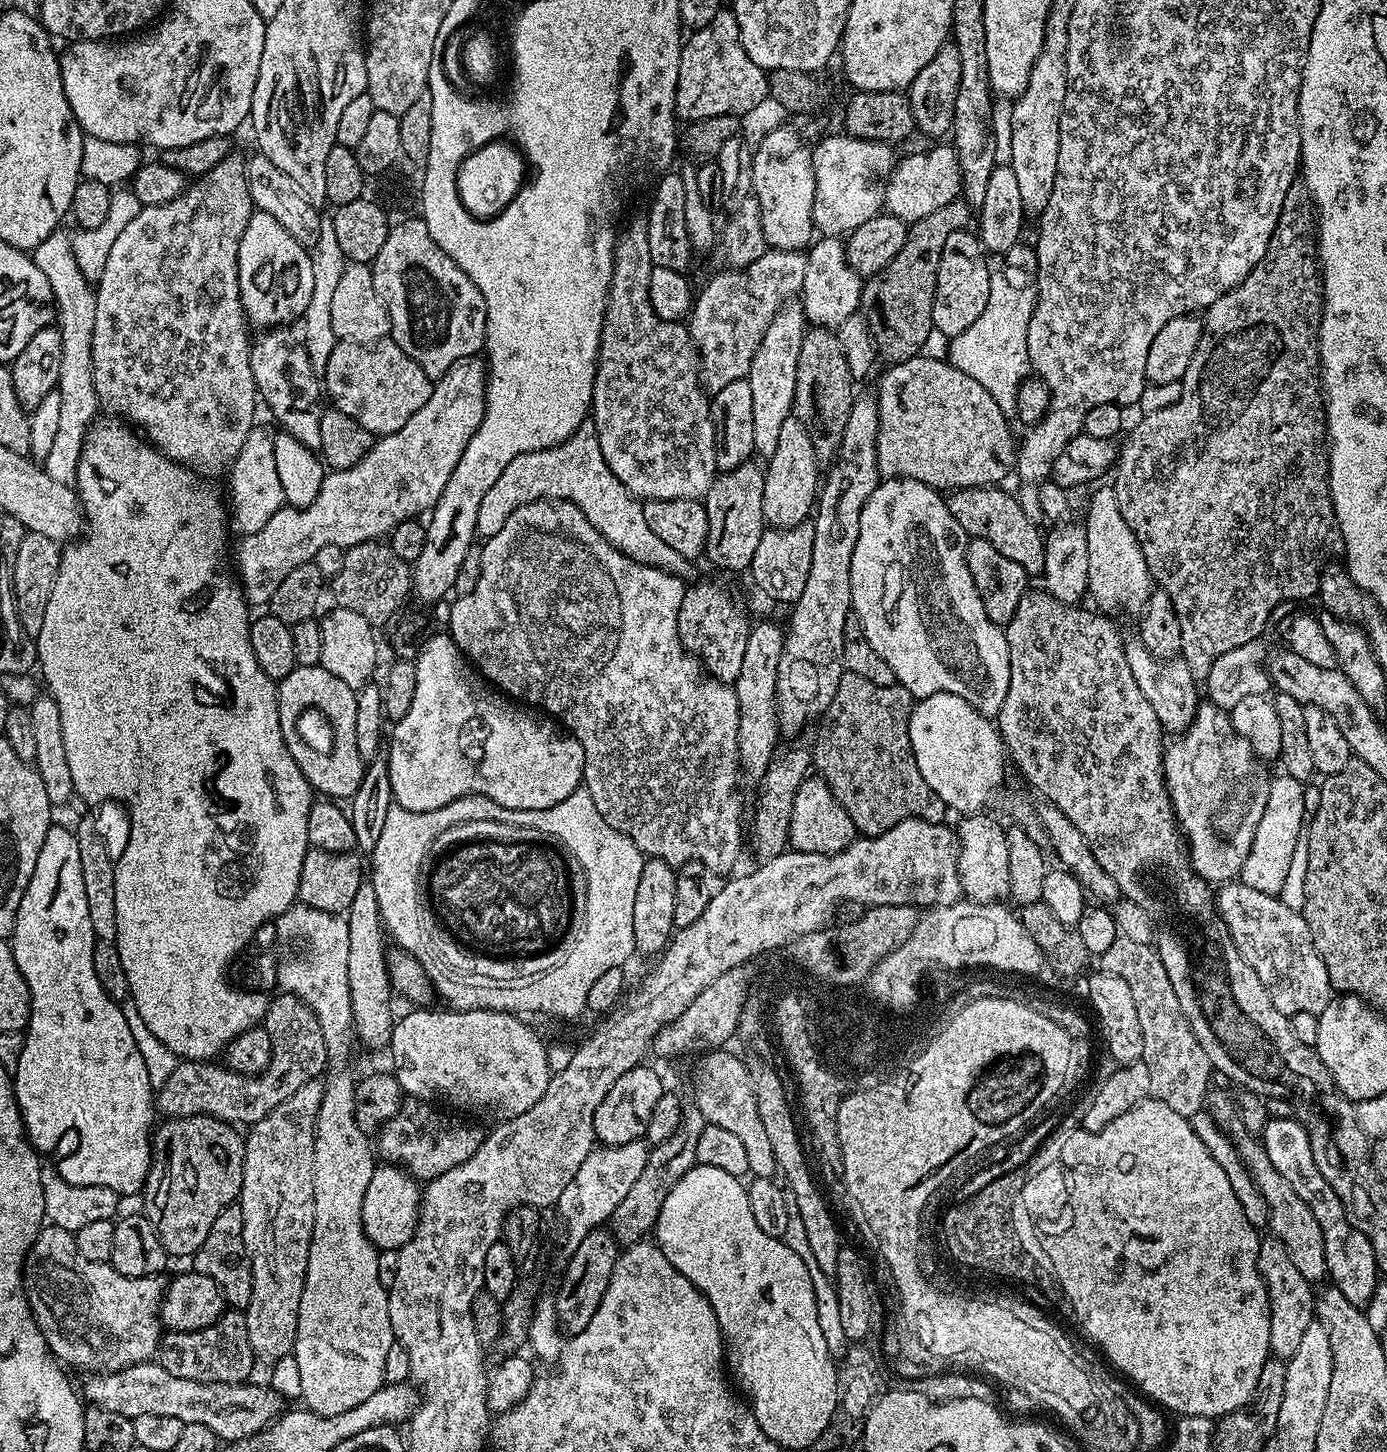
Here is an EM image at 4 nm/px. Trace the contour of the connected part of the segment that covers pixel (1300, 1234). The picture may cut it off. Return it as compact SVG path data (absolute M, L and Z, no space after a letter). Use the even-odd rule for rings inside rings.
M1214 1088L1207 1093L1206 1111L1234 1142L1246 1170L1250 1170L1250 1176L1254 1178L1262 1198L1266 1198L1268 1228L1271 1235L1282 1238L1282 1243L1286 1246L1294 1267L1301 1272L1302 1278L1313 1282L1319 1282L1320 1279L1323 1281L1328 1275L1328 1267L1326 1266L1326 1242L1322 1226L1318 1226L1314 1214L1310 1214L1310 1206L1306 1206L1306 1202L1302 1202L1302 1197L1292 1189L1290 1182L1286 1182L1286 1178L1282 1178L1282 1174L1278 1174L1274 1162L1270 1162L1270 1154L1266 1154L1263 1139L1247 1132L1242 1118L1237 1115L1237 1101L1234 1099L1233 1093L1228 1093L1224 1088Z

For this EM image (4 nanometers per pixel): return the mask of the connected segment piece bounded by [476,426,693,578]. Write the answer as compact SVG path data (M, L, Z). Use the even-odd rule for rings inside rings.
M595 427L579 428L569 440L563 440L553 448L518 454L518 458L514 458L514 462L510 462L510 466L506 466L506 470L502 470L498 482L494 482L494 486L490 486L490 490L486 490L486 494L482 494L482 506L478 506L478 518L476 519L477 537L487 538L498 534L498 530L502 530L502 526L506 526L506 518L510 518L510 514L514 514L514 510L535 500L565 500L578 506L578 510L582 510L582 514L586 514L586 522L590 522L590 526L594 526L594 530L598 530L598 534L602 534L602 538L606 538L606 542L613 544L617 550L626 554L634 562L649 564L681 578L688 578L692 572L693 565L689 560L682 554L678 554L678 550L666 546L666 542L662 542L662 538L658 538L658 534L654 534L654 530L650 530L650 526L646 526L643 503L630 495L626 486L622 486L622 482L618 482L618 478L614 478L610 466L606 466L606 458L602 458L602 450L598 446Z

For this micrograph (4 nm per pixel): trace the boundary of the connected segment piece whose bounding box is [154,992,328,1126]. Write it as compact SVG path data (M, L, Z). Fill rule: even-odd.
M280 992L273 995L268 1002L268 1009L264 1011L262 1026L270 1034L270 1046L272 1047L272 1057L270 1066L266 1066L264 1072L259 1072L256 1076L243 1076L232 1071L231 1068L220 1062L205 1062L203 1060L184 1060L177 1063L174 1074L164 1080L163 1086L155 1093L154 1104L161 1117L171 1118L174 1116L214 1116L219 1120L226 1120L229 1124L237 1126L251 1126L256 1124L278 1102L286 1102L298 1086L306 1086L306 1082L317 1079L325 1071L328 1055L326 1054L326 1042L322 1038L322 1026L318 1026L318 1018L302 998L298 998L289 992Z

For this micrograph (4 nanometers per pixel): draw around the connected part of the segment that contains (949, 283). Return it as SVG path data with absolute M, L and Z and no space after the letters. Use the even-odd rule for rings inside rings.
M963 228L958 230L954 234L950 234L946 238L946 243L942 245L942 258L938 262L938 278L936 279L936 293L934 294L934 310L932 311L932 326L937 333L940 332L944 335L944 338L951 338L962 334L962 330L966 330L966 326L974 326L974 321L980 317L982 310L986 310L986 298L990 298L990 282L993 278L993 273L988 272L988 260L989 257L984 251L984 245L980 243L979 235L975 231L969 230L968 228Z

